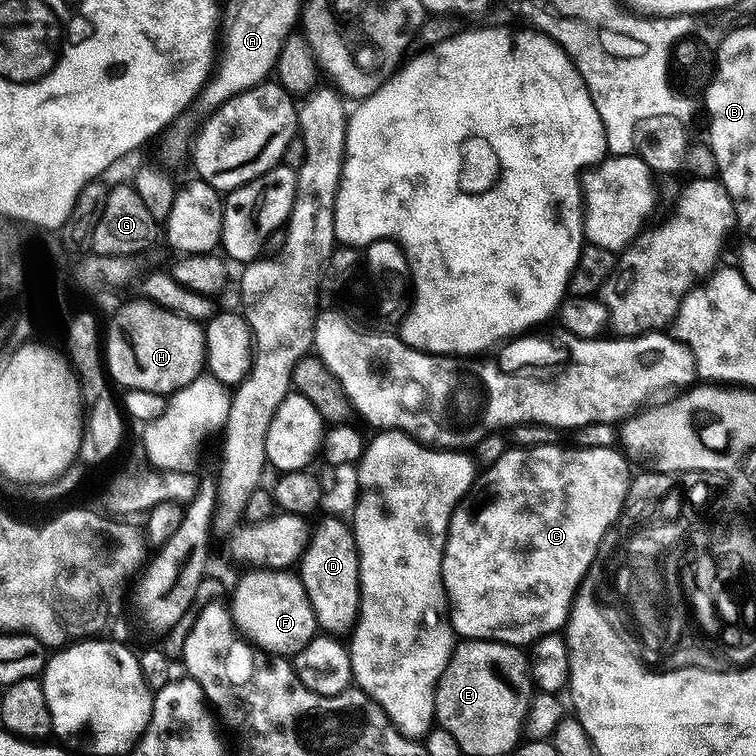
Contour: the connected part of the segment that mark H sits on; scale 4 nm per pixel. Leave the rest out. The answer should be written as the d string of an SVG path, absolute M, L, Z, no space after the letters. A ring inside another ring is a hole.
M147 298L122 305L104 338L105 367L109 377L125 389L142 389L169 396L203 373L207 363L205 327Z

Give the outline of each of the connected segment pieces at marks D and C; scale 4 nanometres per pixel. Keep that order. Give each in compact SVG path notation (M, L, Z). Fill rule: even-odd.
M325 515L323 519L298 561L298 575L316 615L317 629L329 636L344 638L355 628L360 614L358 546L351 527L339 515Z
M540 444L537 448L512 448L509 452L497 455L492 463L487 465L477 475L470 495L461 500L460 505L452 511L448 537L442 558L442 582L448 595L448 607L452 631L457 637L470 640L499 640L502 644L517 646L531 645L532 641L559 633L568 623L568 612L572 608L572 599L580 591L580 583L590 570L590 562L594 562L596 552L600 548L602 538L613 530L612 523L621 519L624 510L624 500L628 496L630 483L629 461L623 451L610 448L559 448L556 444Z

